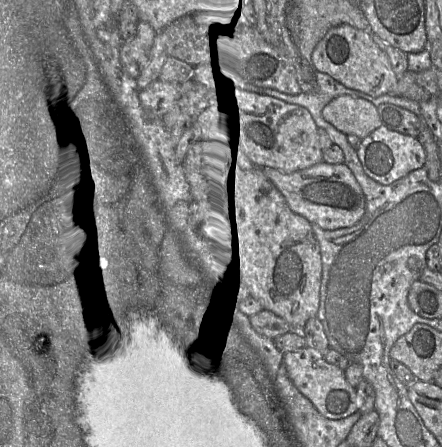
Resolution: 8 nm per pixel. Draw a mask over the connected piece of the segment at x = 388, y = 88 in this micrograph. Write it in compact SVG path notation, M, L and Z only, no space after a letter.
M348 24L335 26L327 31L313 50L312 62L317 72L328 74L348 89L371 97L391 93L399 80L387 55L373 41L371 33Z

